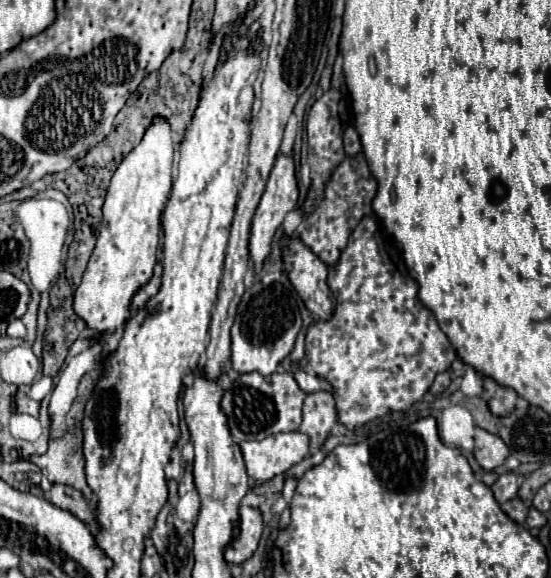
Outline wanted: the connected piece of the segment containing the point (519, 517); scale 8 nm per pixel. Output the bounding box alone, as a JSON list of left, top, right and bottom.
[501,497,527,525]

